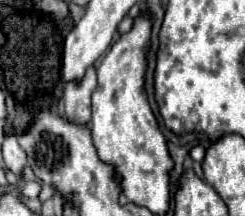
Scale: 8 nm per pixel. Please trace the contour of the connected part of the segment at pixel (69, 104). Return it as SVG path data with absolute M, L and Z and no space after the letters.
M88 68L86 76L80 84L68 84L64 90L64 106L66 118L72 124L88 124L90 122L90 96L98 88L96 70Z

